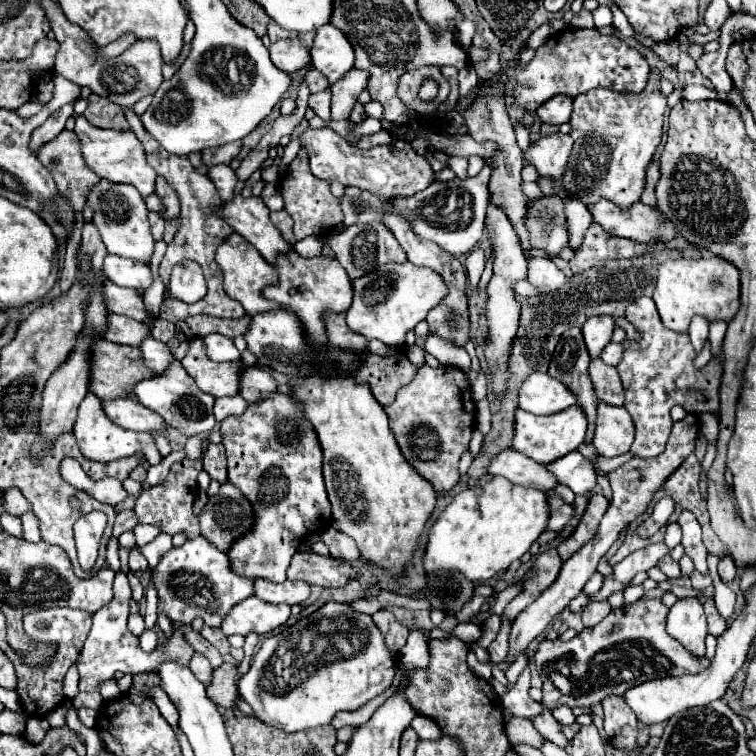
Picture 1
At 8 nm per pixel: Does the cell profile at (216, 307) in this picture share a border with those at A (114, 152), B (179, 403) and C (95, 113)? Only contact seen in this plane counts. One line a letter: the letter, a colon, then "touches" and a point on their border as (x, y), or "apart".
A: touches (145, 152)
B: apart
C: touches (125, 117)

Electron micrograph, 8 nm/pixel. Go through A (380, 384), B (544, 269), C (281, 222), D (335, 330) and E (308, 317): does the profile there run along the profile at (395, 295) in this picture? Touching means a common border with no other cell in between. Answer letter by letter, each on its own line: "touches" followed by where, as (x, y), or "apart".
A: touches (398, 347)
B: apart
C: apart
D: touches (353, 330)
E: touches (352, 296)

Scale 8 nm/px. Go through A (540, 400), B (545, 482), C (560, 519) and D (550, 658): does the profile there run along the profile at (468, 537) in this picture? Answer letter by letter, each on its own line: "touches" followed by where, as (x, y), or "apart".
A: apart
B: touches (516, 483)
C: touches (549, 512)
D: apart

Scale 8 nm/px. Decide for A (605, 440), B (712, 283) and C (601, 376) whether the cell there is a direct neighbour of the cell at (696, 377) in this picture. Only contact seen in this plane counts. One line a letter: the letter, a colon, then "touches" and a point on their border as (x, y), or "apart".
A: touches (633, 424)
B: touches (661, 319)
C: touches (622, 385)

